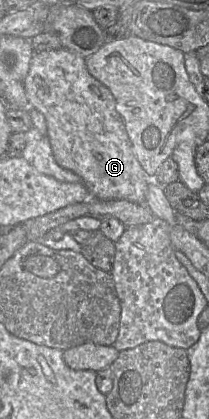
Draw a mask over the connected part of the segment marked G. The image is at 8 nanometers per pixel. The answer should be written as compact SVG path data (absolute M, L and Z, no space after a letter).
M62 47L34 53L24 80L29 106L43 114L53 156L59 166L82 178L90 198L97 200L128 200L145 204L148 186L155 183L136 158L124 122L116 110L116 101L110 90L91 76L85 58Z

